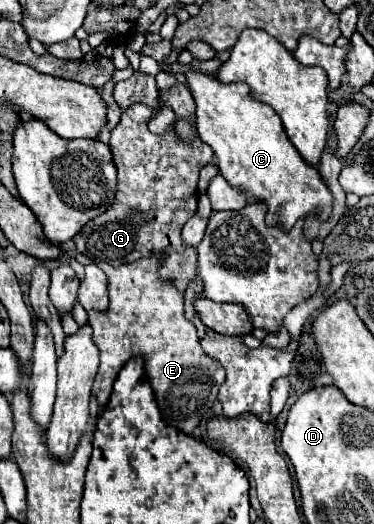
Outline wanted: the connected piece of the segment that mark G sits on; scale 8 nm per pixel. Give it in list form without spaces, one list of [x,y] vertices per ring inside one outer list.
[[[174,83],[170,89],[160,91],[158,101],[158,109],[150,109],[148,105],[130,105],[130,109],[122,113],[118,125],[110,131],[108,145],[118,169],[118,193],[106,213],[94,217],[94,221],[82,227],[82,233],[74,237],[74,243],[78,253],[90,257],[92,261],[94,257],[96,261],[106,261],[112,267],[166,253],[160,275],[184,285],[196,277],[198,251],[196,247],[186,245],[180,233],[184,223],[196,215],[198,173],[212,161],[214,153],[198,137],[192,141],[178,139],[174,125],[170,125],[164,135],[154,135],[148,129],[150,119],[156,117],[164,105],[174,111],[176,121],[194,119],[196,105],[184,83]]]

